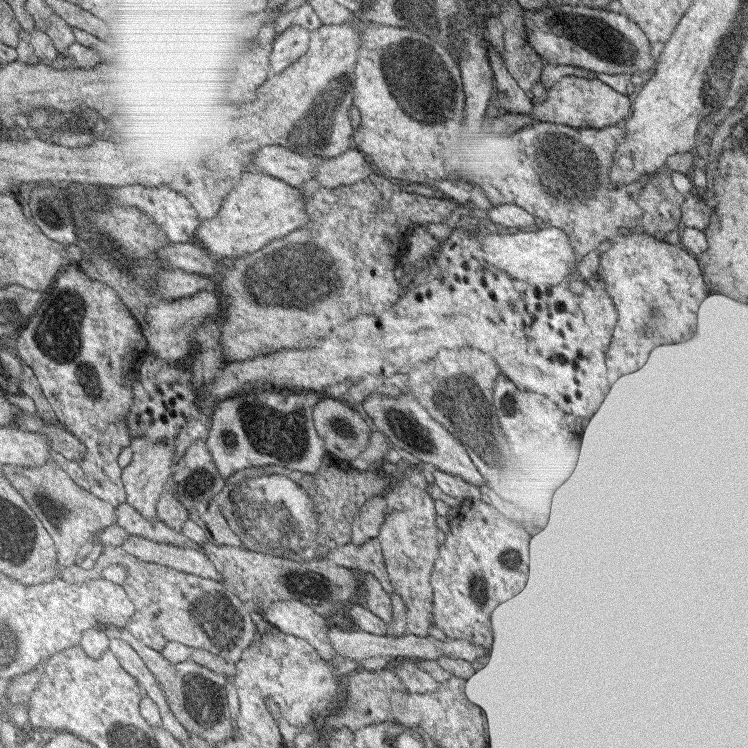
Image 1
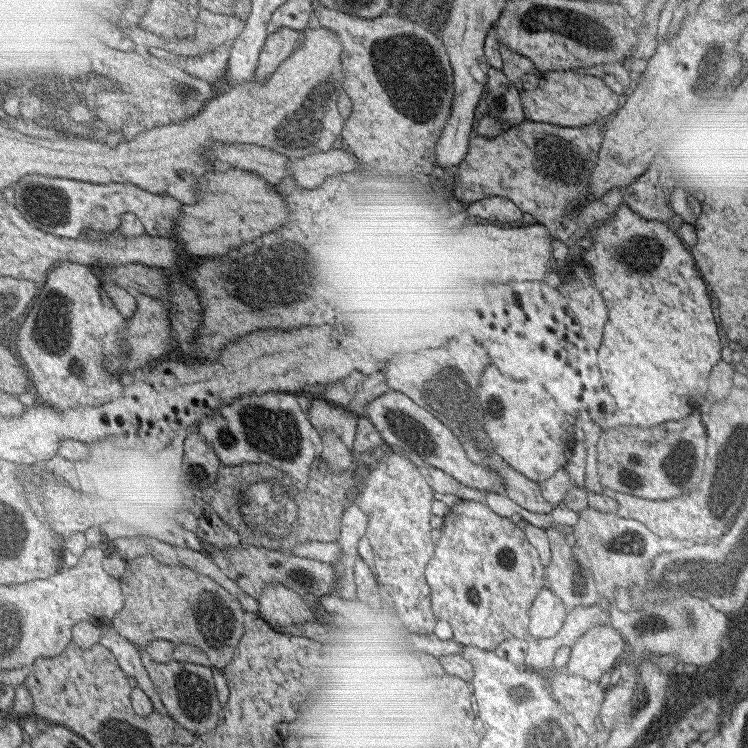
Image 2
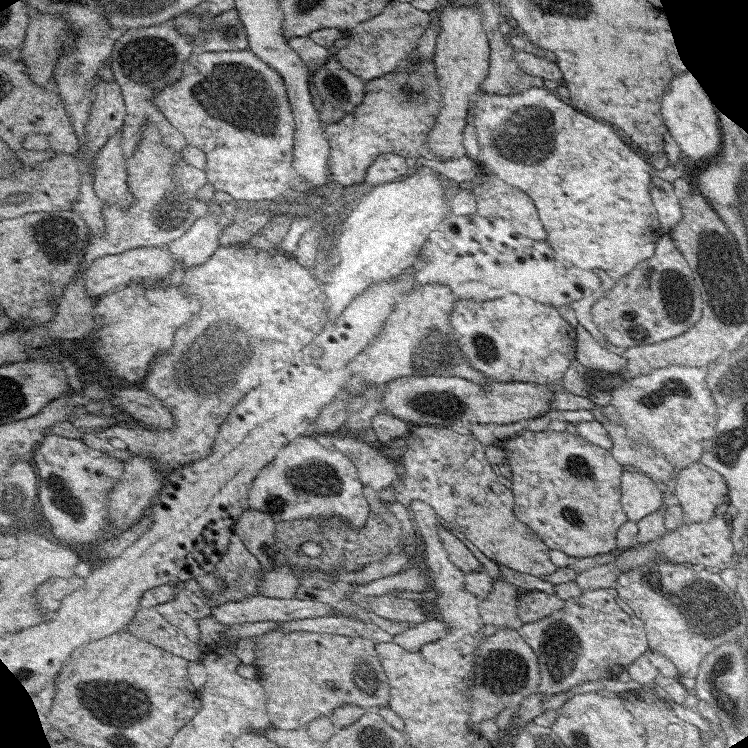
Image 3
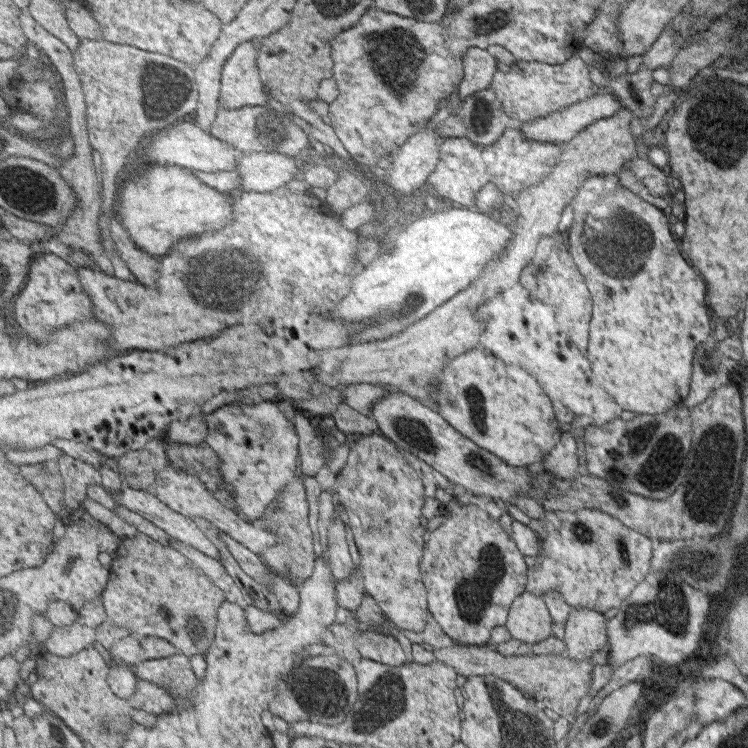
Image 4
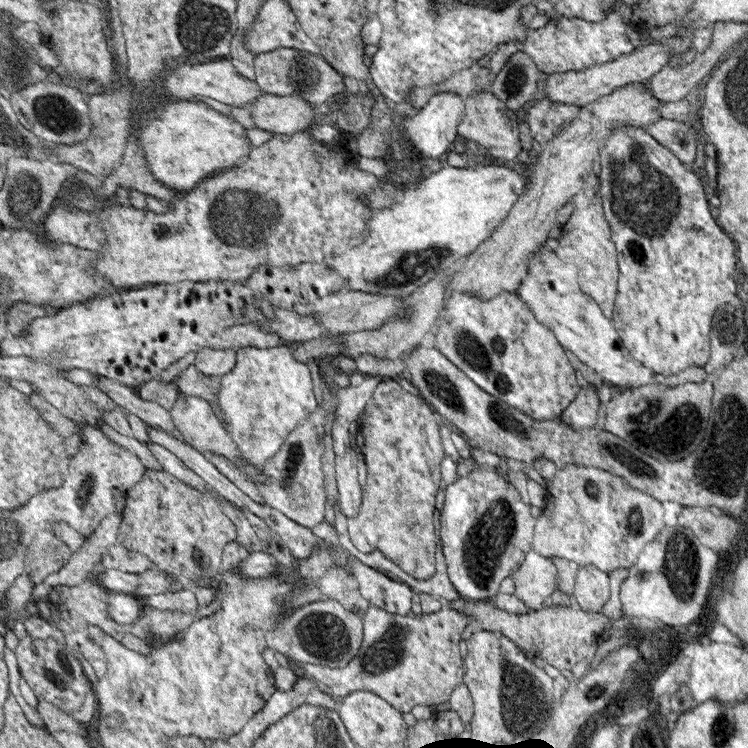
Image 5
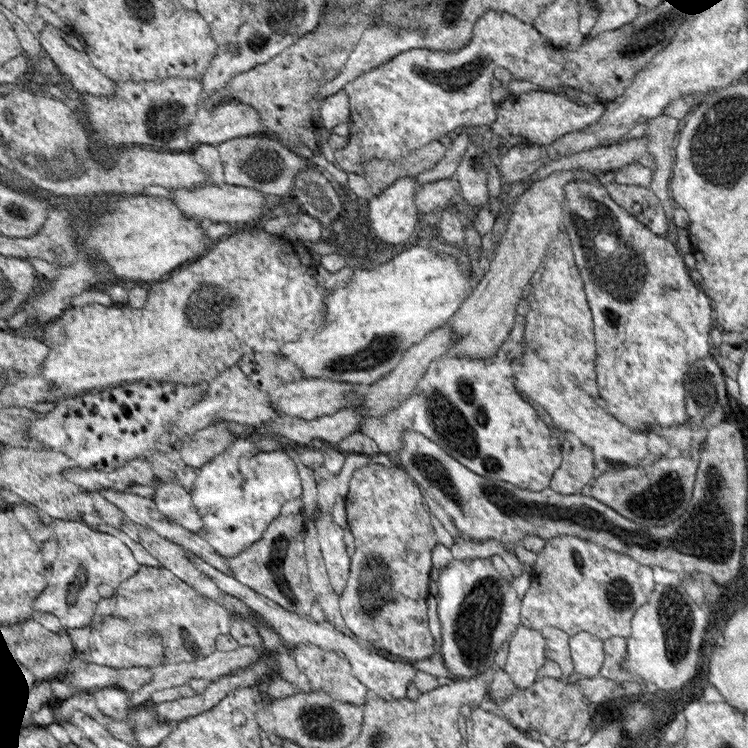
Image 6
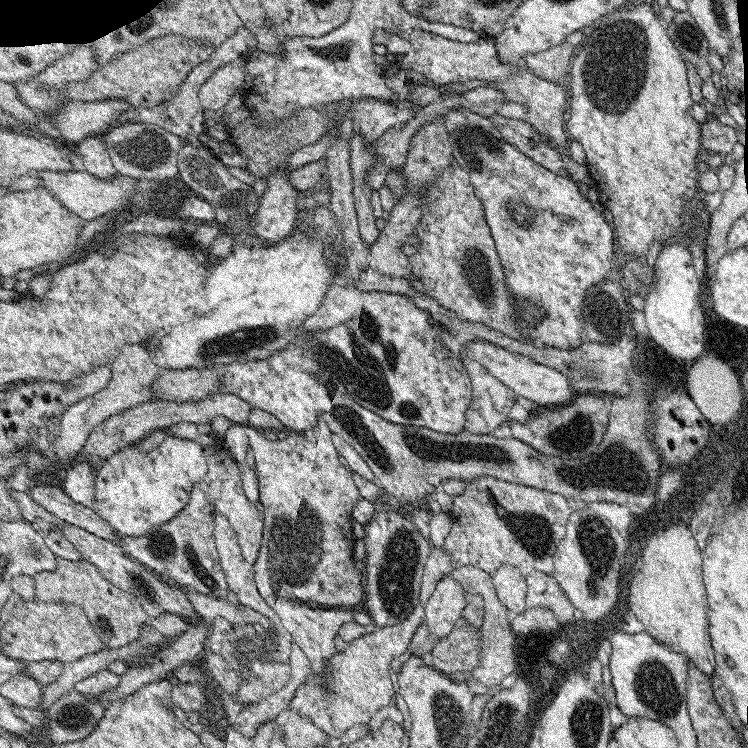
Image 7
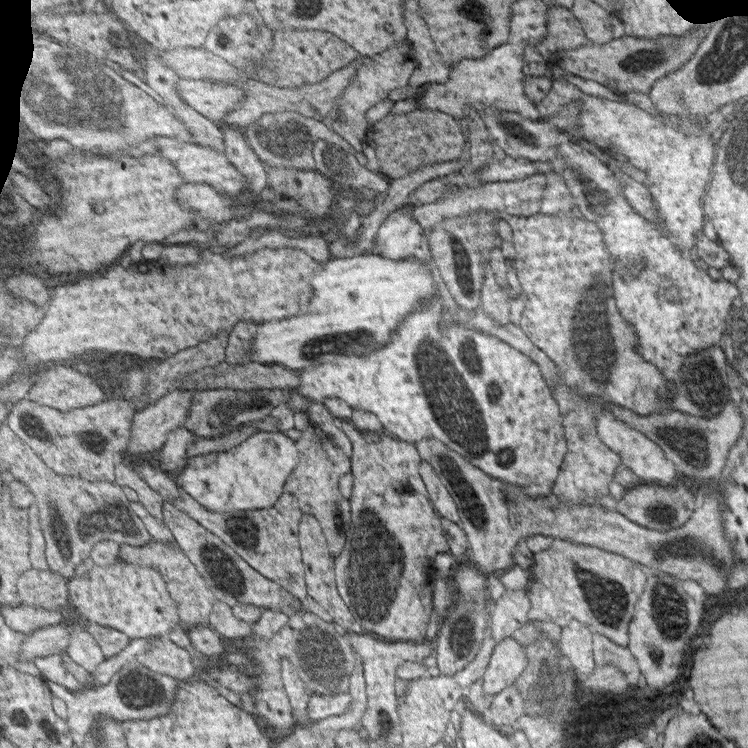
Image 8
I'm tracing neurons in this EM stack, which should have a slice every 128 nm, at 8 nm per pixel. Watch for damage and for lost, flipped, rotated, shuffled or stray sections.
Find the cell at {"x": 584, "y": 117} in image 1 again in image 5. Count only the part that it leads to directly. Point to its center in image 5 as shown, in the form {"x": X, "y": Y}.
{"x": 567, "y": 45}

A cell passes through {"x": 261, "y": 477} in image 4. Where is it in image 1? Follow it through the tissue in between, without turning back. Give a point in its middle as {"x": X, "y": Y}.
{"x": 264, "y": 428}

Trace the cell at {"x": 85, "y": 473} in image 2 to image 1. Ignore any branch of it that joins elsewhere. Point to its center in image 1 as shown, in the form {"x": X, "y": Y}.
{"x": 86, "y": 345}

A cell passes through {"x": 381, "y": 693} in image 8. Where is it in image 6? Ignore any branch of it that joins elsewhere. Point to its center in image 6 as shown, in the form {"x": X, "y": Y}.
{"x": 390, "y": 679}

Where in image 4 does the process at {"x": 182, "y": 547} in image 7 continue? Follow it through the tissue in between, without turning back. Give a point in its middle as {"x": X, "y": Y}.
{"x": 293, "y": 559}

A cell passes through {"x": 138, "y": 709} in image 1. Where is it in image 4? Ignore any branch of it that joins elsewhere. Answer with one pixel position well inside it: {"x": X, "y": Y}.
{"x": 78, "y": 688}

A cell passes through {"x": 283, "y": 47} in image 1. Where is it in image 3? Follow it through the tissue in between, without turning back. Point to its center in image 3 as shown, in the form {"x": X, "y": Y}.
{"x": 110, "y": 181}

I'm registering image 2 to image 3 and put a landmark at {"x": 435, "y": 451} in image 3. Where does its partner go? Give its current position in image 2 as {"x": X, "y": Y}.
{"x": 386, "y": 472}

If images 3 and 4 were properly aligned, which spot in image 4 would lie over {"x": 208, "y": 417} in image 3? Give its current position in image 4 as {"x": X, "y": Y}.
{"x": 210, "y": 325}

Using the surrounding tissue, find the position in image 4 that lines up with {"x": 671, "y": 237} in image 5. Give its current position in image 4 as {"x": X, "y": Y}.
{"x": 635, "y": 270}

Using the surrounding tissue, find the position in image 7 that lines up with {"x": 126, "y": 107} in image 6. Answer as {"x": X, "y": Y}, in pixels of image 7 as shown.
{"x": 19, "y": 103}

